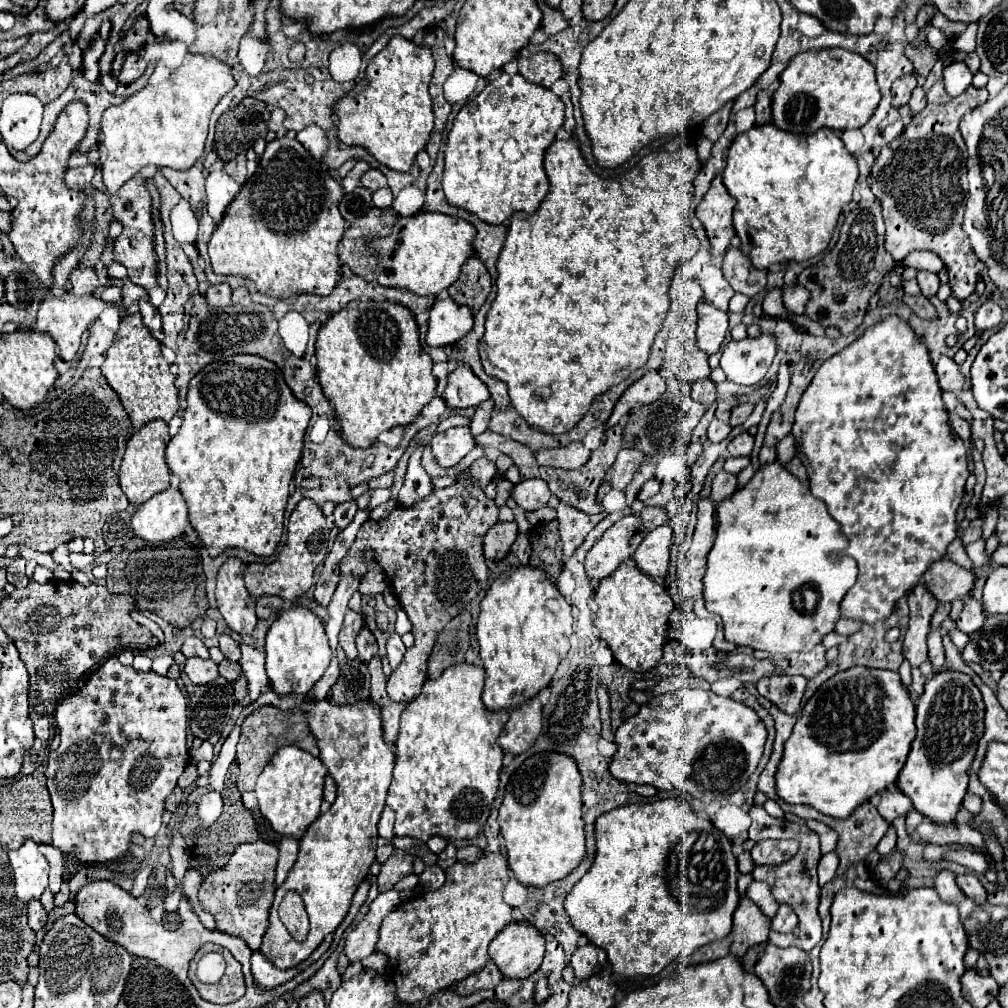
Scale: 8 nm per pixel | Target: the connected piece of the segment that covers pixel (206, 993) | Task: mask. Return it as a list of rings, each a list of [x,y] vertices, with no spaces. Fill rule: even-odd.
[[[205,945],[200,949],[200,953],[198,951],[192,959],[193,964],[190,966],[190,972],[188,972],[188,976],[190,976],[192,984],[196,986],[198,994],[200,994],[204,1000],[208,1000],[208,1002],[218,1002],[218,1004],[226,1004],[226,1002],[238,1000],[238,998],[246,992],[246,984],[244,984],[244,976],[242,976],[242,974],[224,974],[222,980],[220,980],[220,984],[200,984],[200,982],[196,980],[194,972],[196,972],[199,958],[203,954],[206,954],[202,951],[203,947],[205,947]]]

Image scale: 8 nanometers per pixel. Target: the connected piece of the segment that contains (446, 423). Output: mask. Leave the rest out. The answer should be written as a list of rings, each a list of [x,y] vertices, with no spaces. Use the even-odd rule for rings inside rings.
[[[452,414],[452,416],[448,416],[446,420],[442,420],[442,422],[438,424],[436,432],[446,432],[446,430],[448,430],[448,428],[452,428],[452,426],[468,426],[468,424],[470,424],[470,420],[468,420],[468,418],[460,416],[460,414]]]

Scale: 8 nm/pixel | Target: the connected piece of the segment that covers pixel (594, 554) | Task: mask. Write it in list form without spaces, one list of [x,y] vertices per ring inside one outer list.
[[[634,514],[620,518],[612,528],[608,528],[600,540],[586,554],[586,574],[592,580],[602,580],[610,576],[622,562],[626,562],[646,536],[642,520]]]

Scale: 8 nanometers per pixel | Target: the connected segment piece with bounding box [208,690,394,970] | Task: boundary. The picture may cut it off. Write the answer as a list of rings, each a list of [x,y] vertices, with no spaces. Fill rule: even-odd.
[[[268,690],[254,704],[244,708],[240,718],[236,720],[236,728],[222,744],[222,750],[218,756],[220,762],[212,762],[208,780],[214,790],[220,792],[224,786],[224,776],[236,754],[236,742],[238,742],[242,720],[260,706],[278,706],[282,710],[292,710],[292,708],[302,710],[308,716],[310,732],[316,736],[316,742],[320,748],[320,760],[326,764],[328,772],[334,776],[334,780],[338,784],[336,802],[330,806],[328,812],[320,814],[314,820],[314,824],[306,830],[304,838],[300,840],[298,860],[292,866],[292,870],[288,872],[286,882],[276,890],[276,898],[270,908],[268,930],[266,930],[260,946],[262,946],[262,952],[278,968],[286,970],[286,968],[294,968],[302,960],[306,960],[320,946],[324,936],[334,932],[340,926],[340,922],[344,920],[344,916],[350,908],[350,902],[352,902],[352,908],[350,908],[346,920],[342,922],[342,924],[350,924],[354,918],[354,910],[358,910],[368,896],[370,884],[364,878],[370,872],[370,866],[376,856],[378,820],[380,820],[386,792],[388,792],[388,786],[392,780],[394,752],[382,738],[380,708],[376,708],[376,704],[372,704],[372,702],[356,702],[350,706],[336,706],[336,704],[330,704],[328,700],[306,702],[304,696],[296,696],[296,694],[280,698],[272,690]],[[288,892],[296,892],[302,896],[308,918],[312,920],[310,934],[302,942],[292,940],[290,932],[284,928],[282,920],[278,918],[278,904],[280,904],[282,896]],[[268,946],[272,946],[272,948],[268,948]]]

